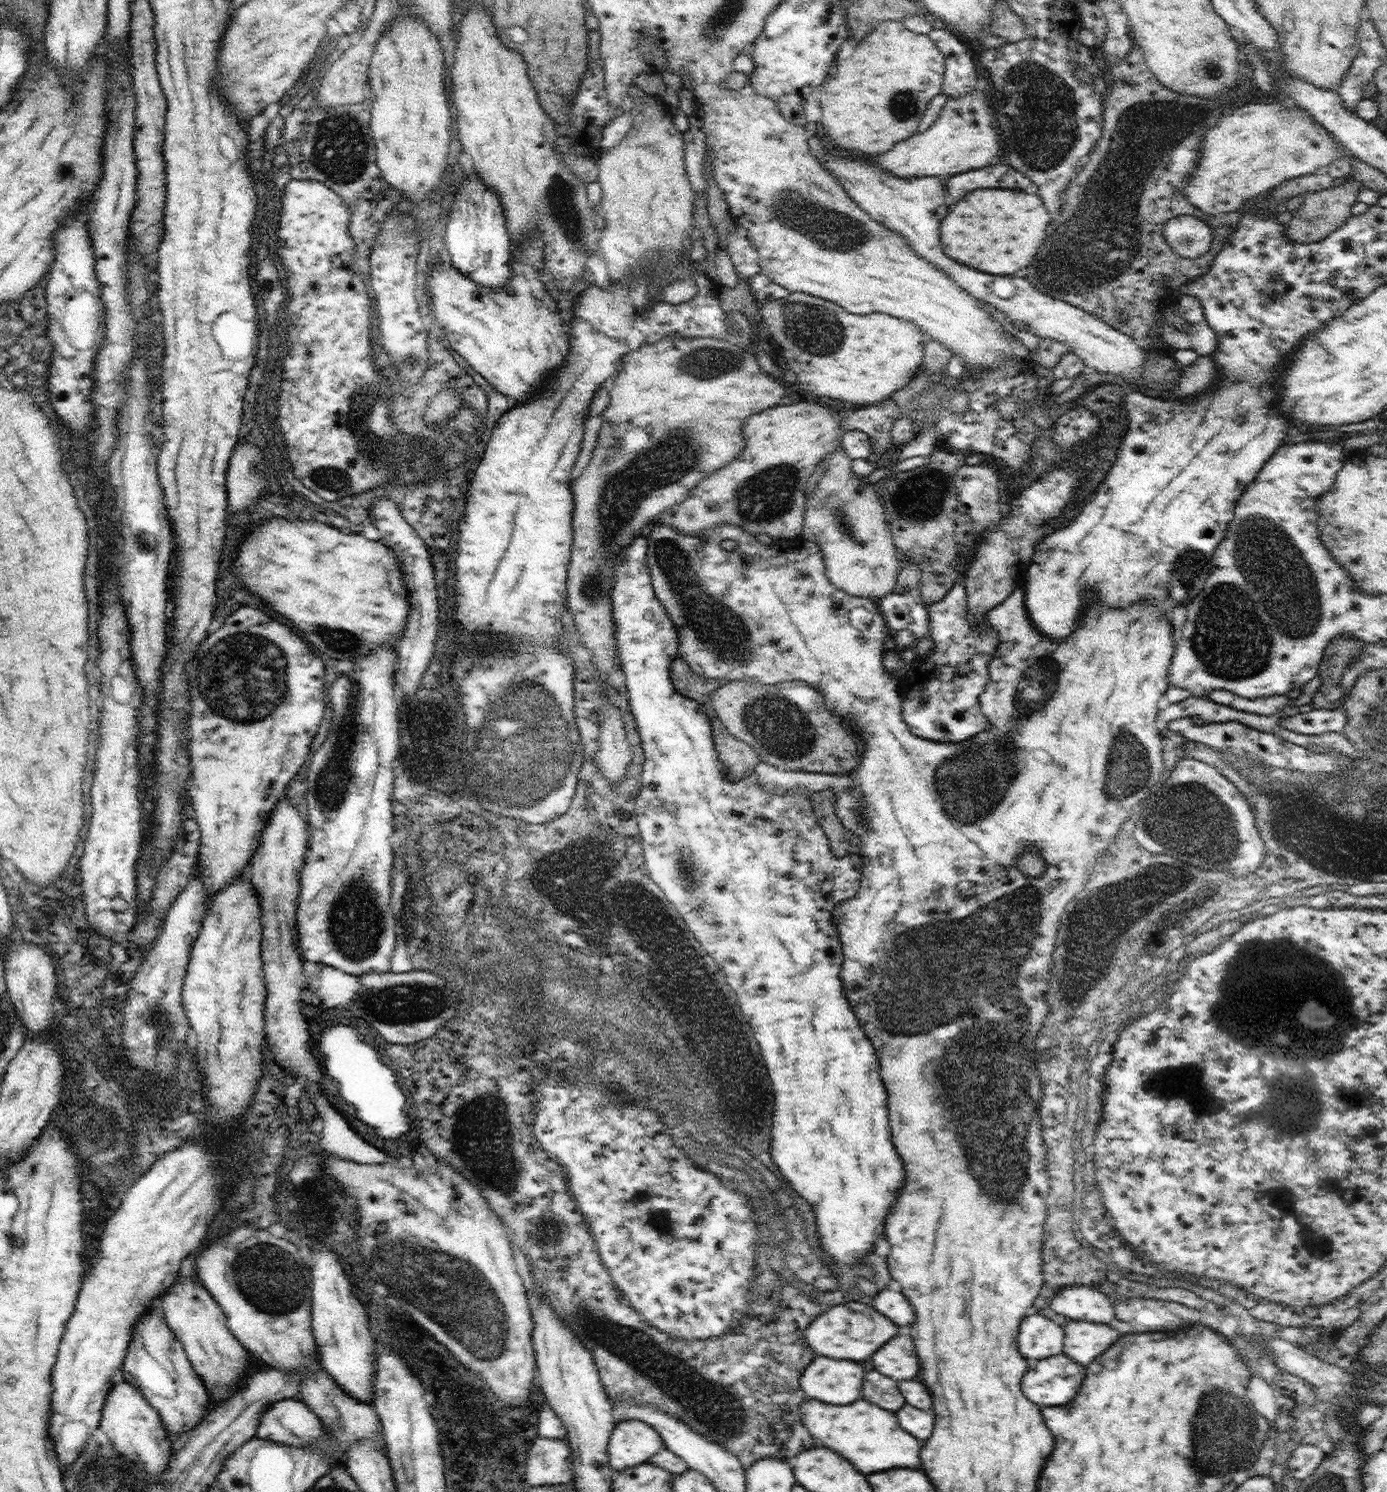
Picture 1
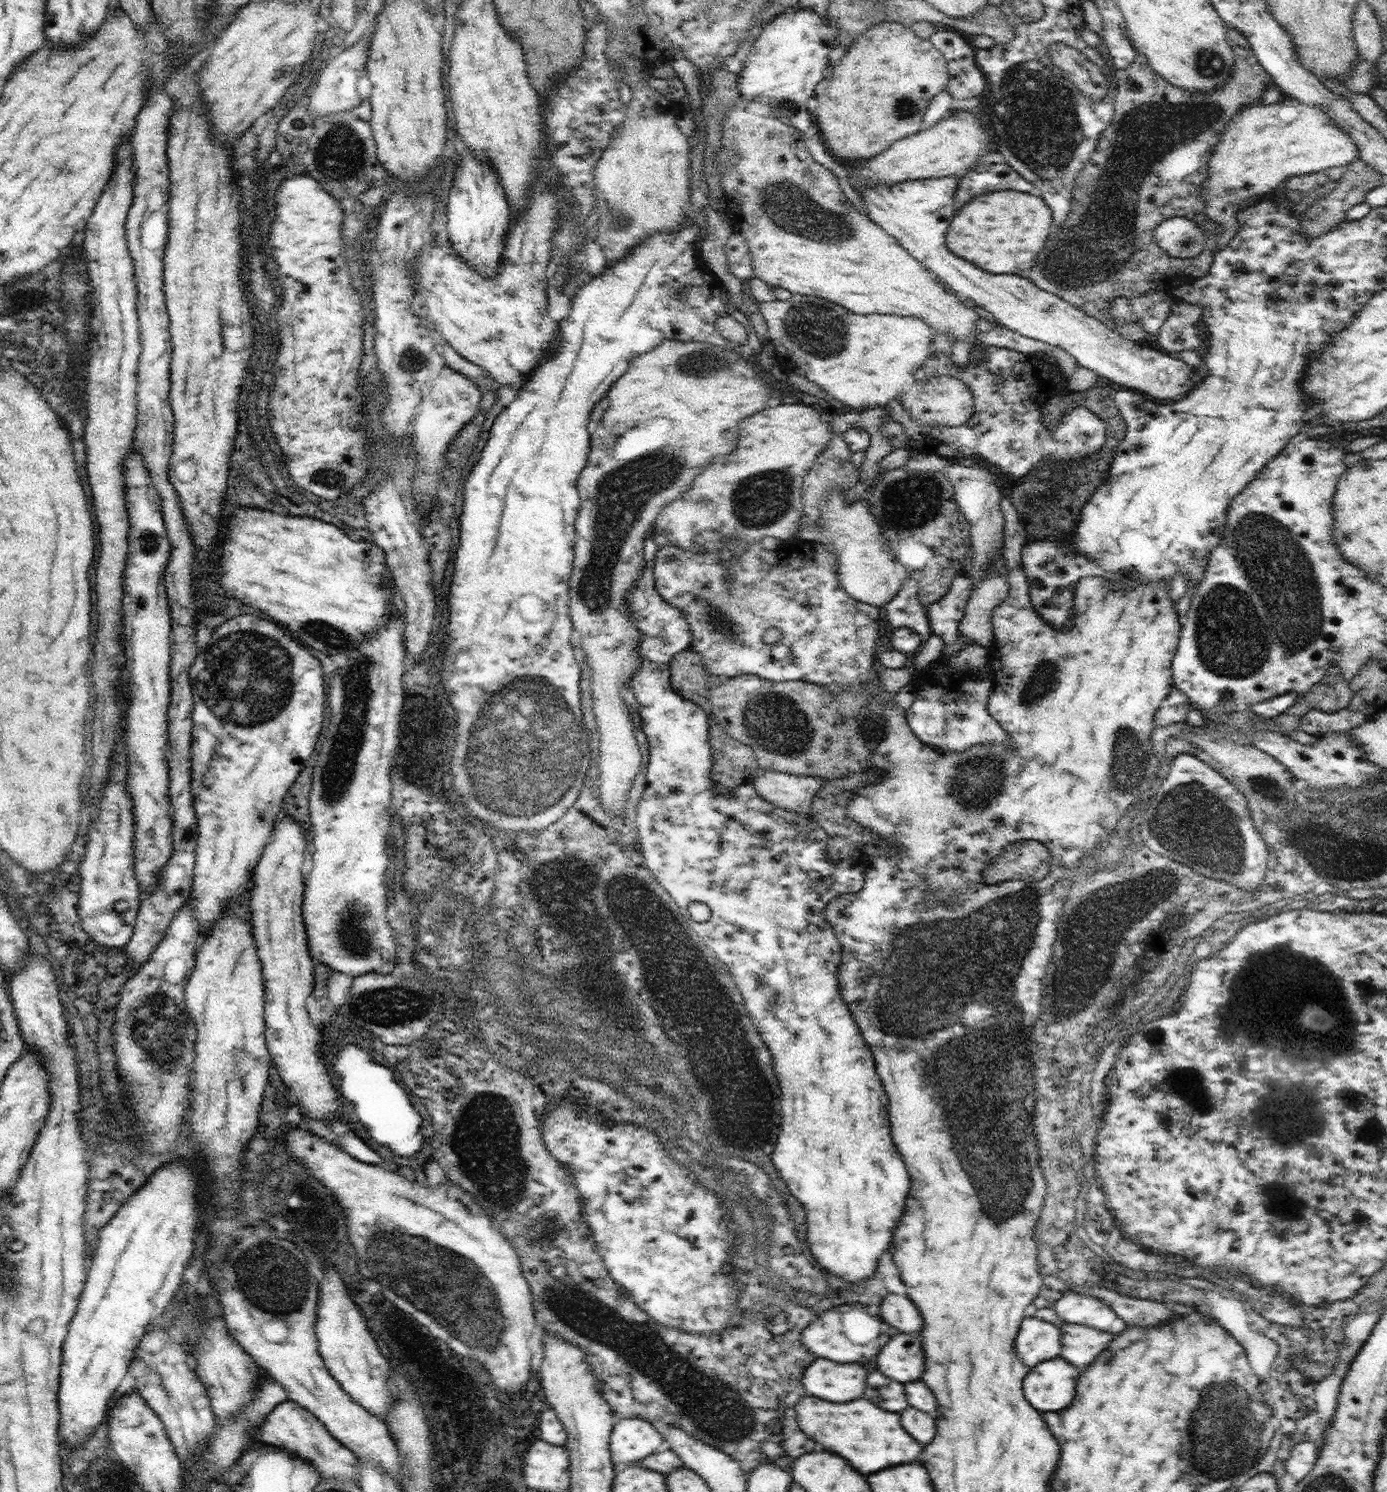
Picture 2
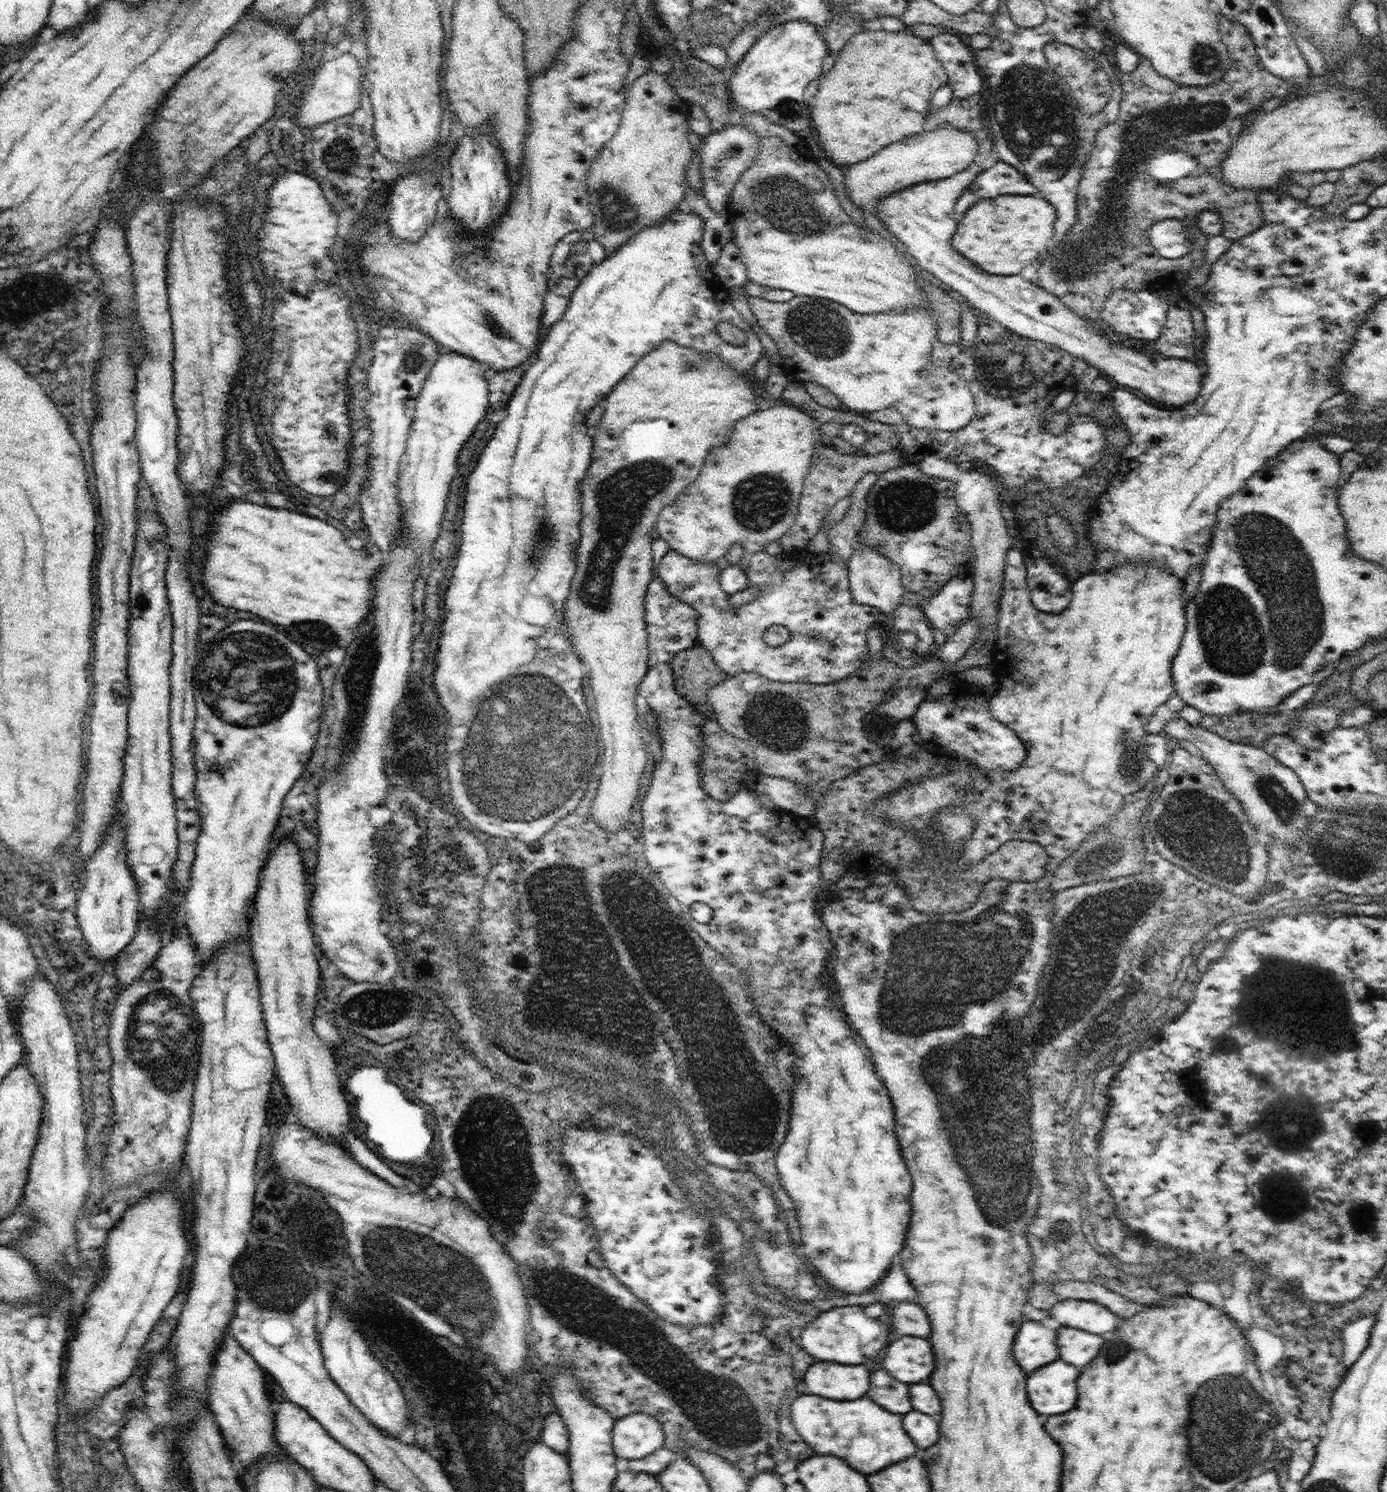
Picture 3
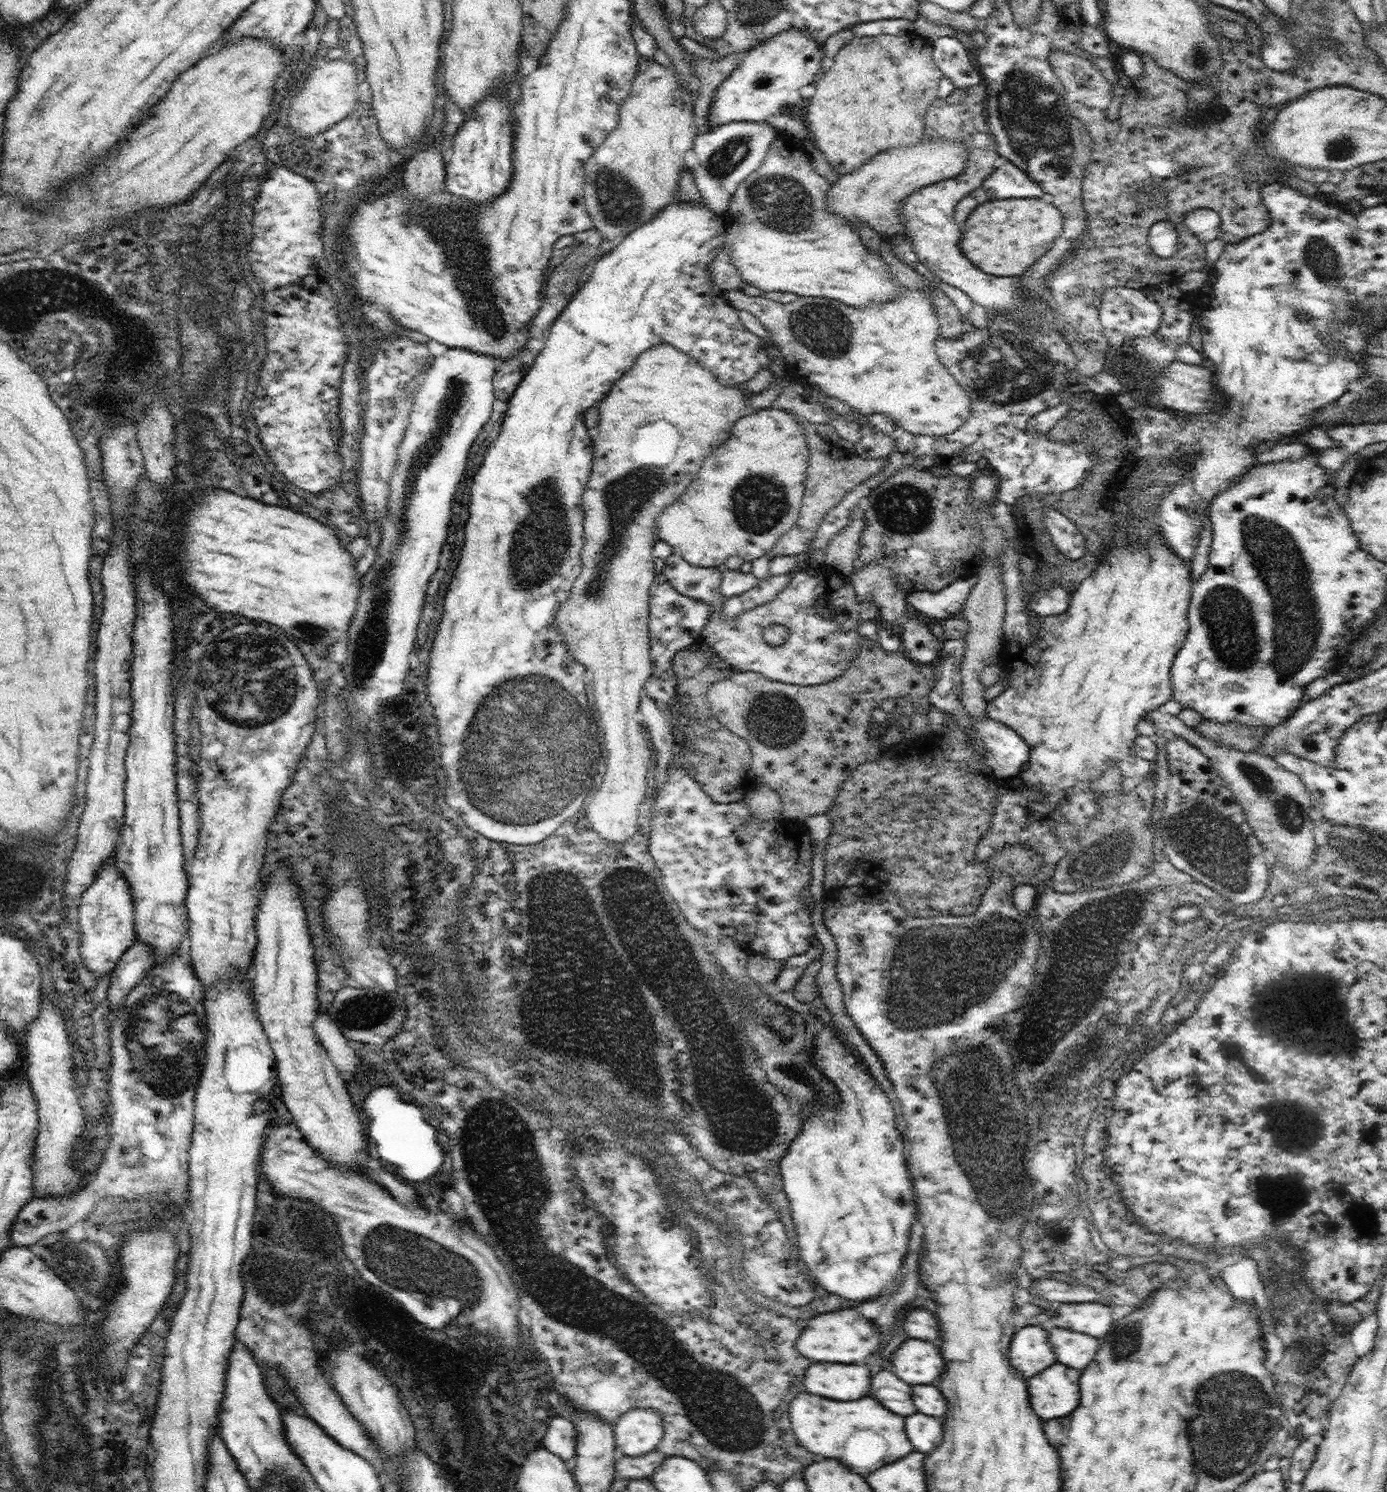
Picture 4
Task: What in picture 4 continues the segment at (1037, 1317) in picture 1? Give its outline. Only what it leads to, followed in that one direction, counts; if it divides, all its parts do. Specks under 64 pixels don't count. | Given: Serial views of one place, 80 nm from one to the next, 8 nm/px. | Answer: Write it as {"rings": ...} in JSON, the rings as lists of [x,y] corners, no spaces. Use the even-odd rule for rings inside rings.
{"rings":[[[1042,1325],[1024,1326],[1012,1337],[1009,1350],[1010,1365],[1024,1380],[1054,1365],[1056,1357],[1050,1347],[1050,1335]]]}

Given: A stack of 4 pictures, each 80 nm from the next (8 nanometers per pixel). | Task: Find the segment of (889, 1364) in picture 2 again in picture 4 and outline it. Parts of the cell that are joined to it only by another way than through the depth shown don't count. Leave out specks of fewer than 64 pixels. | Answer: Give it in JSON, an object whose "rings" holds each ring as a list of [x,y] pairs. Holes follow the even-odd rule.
{"rings":[[[908,1338],[894,1352],[892,1364],[896,1376],[911,1385],[930,1384],[946,1370],[940,1347],[916,1338]]]}

